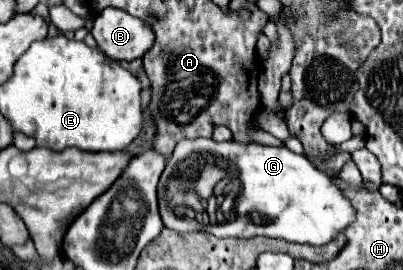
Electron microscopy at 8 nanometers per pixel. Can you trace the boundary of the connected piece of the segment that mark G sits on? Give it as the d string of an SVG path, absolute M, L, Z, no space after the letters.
M194 138L194 140L180 140L174 148L172 158L166 164L166 170L160 178L160 192L164 192L164 180L174 172L176 164L190 156L190 152L216 152L226 160L232 160L240 170L240 196L236 200L236 220L228 224L196 224L196 220L176 220L172 210L164 200L160 202L160 218L166 228L188 234L188 232L208 232L216 238L254 238L254 236L268 236L268 238L284 238L288 242L298 244L328 244L336 234L340 234L352 220L354 212L342 192L332 184L328 176L318 172L312 162L288 150L286 146L262 146L262 144L240 144L236 140L214 142L212 138Z

